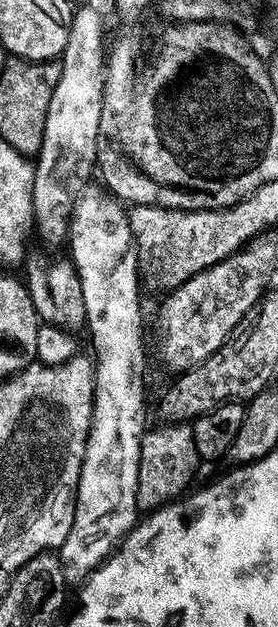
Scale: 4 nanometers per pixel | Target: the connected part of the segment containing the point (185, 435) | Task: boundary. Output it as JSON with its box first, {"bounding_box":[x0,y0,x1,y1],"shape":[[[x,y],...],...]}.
{"bounding_box":[135,424,199,512],"shape":[[[171,424],[161,429],[163,430],[150,429],[141,436],[141,459],[135,488],[137,509],[141,512],[159,510],[170,502],[178,501],[190,489],[189,481],[197,474],[199,459],[192,425]]]}

